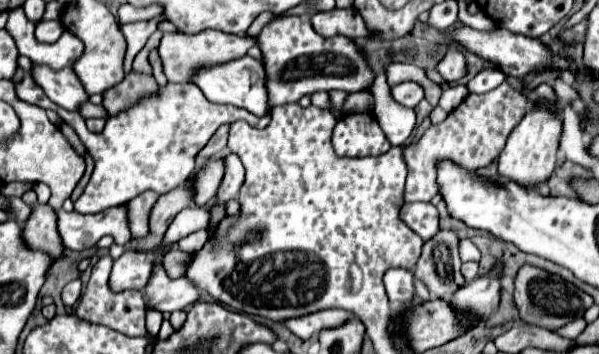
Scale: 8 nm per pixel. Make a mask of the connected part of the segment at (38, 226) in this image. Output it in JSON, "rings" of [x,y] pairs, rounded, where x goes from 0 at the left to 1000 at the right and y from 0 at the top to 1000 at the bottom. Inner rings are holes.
{"rings":[[[58,540],[38,545],[38,568],[52,579],[52,607],[38,630],[42,692],[52,703],[75,703],[75,715],[88,715],[88,726],[102,732],[109,720],[109,698],[102,692],[102,664],[95,658],[95,602],[75,573],[62,568]]]}

